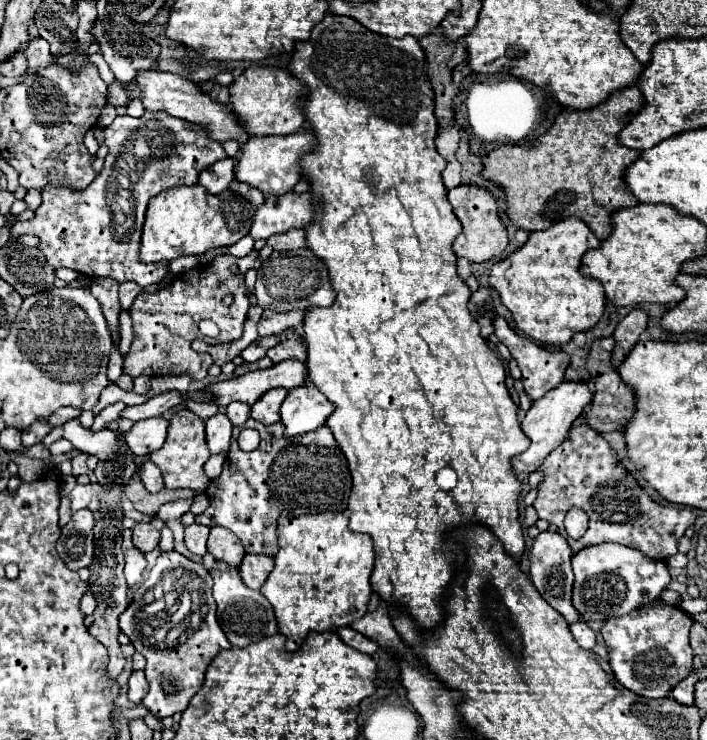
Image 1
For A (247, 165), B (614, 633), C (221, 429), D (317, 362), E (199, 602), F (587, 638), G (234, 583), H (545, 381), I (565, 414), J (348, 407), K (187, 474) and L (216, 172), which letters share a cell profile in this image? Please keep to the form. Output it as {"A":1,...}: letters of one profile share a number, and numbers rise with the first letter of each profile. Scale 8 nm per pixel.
{"A":1,"B":2,"C":3,"D":4,"E":5,"F":6,"G":7,"H":8,"I":9,"J":4,"K":10,"L":11}

